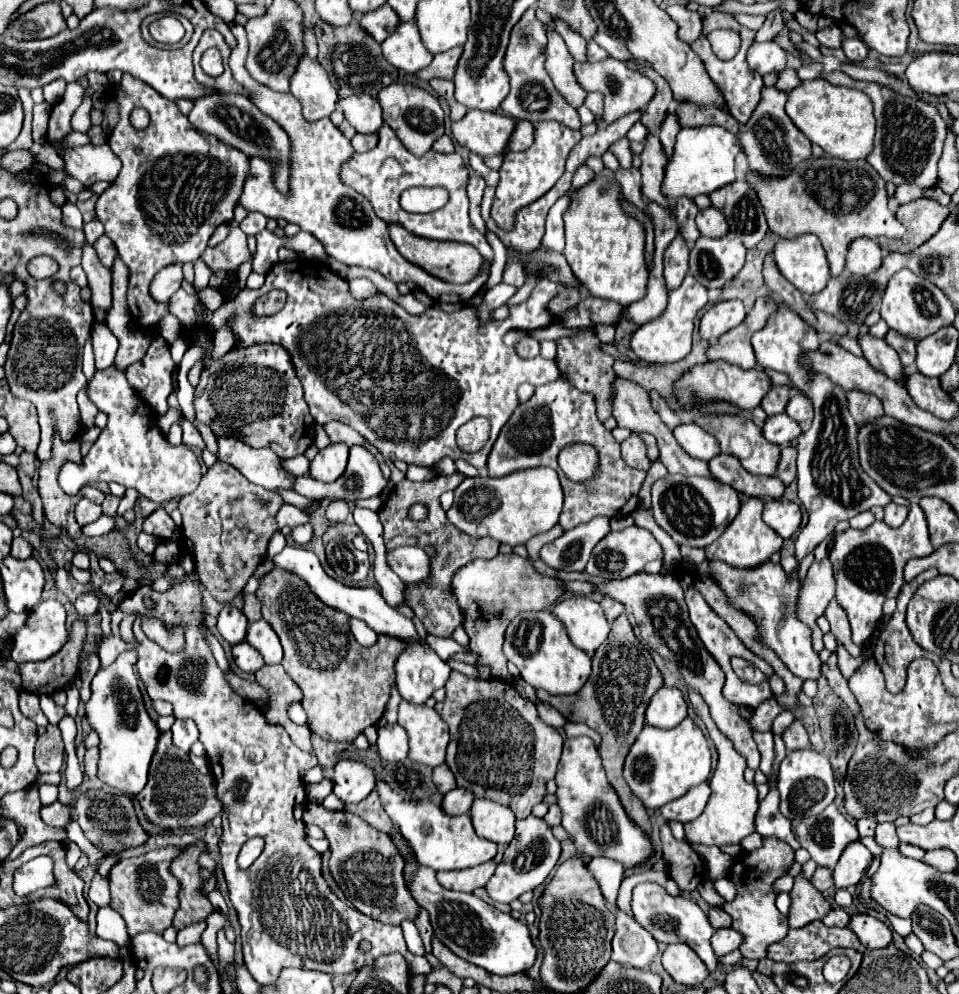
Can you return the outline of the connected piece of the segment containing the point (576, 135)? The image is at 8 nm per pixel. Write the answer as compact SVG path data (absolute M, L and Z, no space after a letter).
M543 120L543 122L535 122L533 128L535 128L535 140L533 140L531 148L527 148L521 154L515 154L515 152L505 154L503 166L499 171L500 180L495 204L493 204L493 218L497 220L497 224L501 224L505 228L509 228L513 224L513 212L535 202L539 196L543 196L545 192L551 190L551 186L561 178L561 174L565 170L565 160L567 160L571 148L581 140L579 130L571 130L561 122Z

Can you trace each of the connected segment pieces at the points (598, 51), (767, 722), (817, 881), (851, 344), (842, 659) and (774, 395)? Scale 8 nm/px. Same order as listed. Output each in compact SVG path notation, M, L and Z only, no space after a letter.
M593 40L587 42L587 60L589 62L597 62L597 60L603 60L605 56L609 56L601 46L597 46Z
M771 696L771 698L767 698L765 702L761 702L757 708L755 708L755 716L751 718L751 726L755 728L755 730L771 730L771 722L773 722L773 718L777 716L781 712L781 708L779 708L779 702L777 702L777 698L775 696Z
M817 868L813 876L813 886L823 892L827 888L833 888L833 870L831 868Z
M845 334L843 338L839 338L839 340L837 340L837 344L839 344L839 346L843 346L845 350L849 350L849 352L857 354L857 356L863 356L863 354L861 354L861 346L859 346L859 342L857 342L857 338L853 338L853 336L849 336L849 334Z
M841 646L837 648L837 656L839 656L839 670L841 670L843 678L849 680L855 674L855 670L859 668L859 662L845 648L841 648Z
M773 386L771 392L765 396L765 400L761 402L761 408L767 412L767 414L783 414L785 412L785 406L791 398L791 390L785 388L785 386Z

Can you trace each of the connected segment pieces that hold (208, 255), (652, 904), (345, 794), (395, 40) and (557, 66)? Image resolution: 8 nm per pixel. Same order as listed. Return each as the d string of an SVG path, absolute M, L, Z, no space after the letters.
M233 228L221 244L213 248L205 248L205 252L201 254L201 260L213 272L219 272L219 270L235 272L243 262L251 260L251 252L247 248L247 236L241 232L241 228Z
M637 884L633 888L633 902L631 902L635 920L655 936L657 942L665 942L665 944L675 944L675 942L683 942L689 948L693 948L697 952L697 956L703 960L703 964L707 966L707 970L713 974L719 966L719 958L715 956L713 948L711 948L711 936L713 936L713 926L711 926L707 914L689 898L685 896L669 896L665 892L665 888L661 888L659 884Z
M341 760L335 766L333 776L333 794L341 798L345 804L365 800L375 788L375 772L365 762L357 760Z
M401 22L395 32L381 44L383 46L383 56L385 60L409 74L419 72L421 68L429 66L433 60L433 54L425 48L419 36L417 24L411 22Z
M553 30L547 34L549 44L547 44L547 62L545 68L555 84L555 88L565 96L565 100L573 106L579 108L585 102L587 92L577 84L573 76L573 56L569 54L563 38Z

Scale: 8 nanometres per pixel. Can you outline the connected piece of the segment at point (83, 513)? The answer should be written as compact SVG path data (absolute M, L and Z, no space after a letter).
M81 498L77 504L77 522L80 526L87 525L96 521L102 514L100 505L93 504L91 500Z

